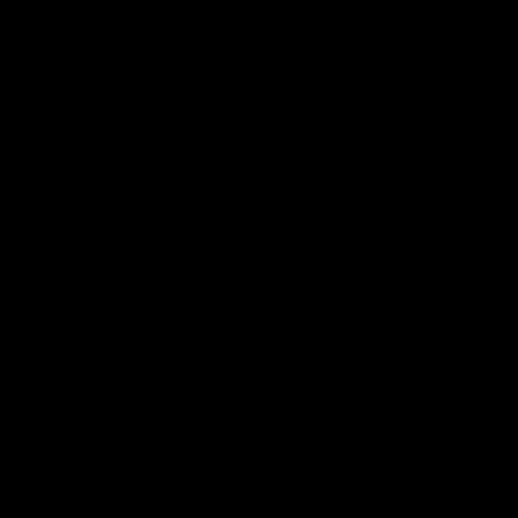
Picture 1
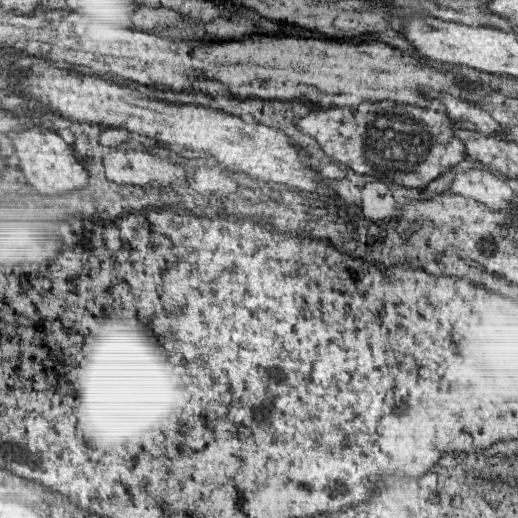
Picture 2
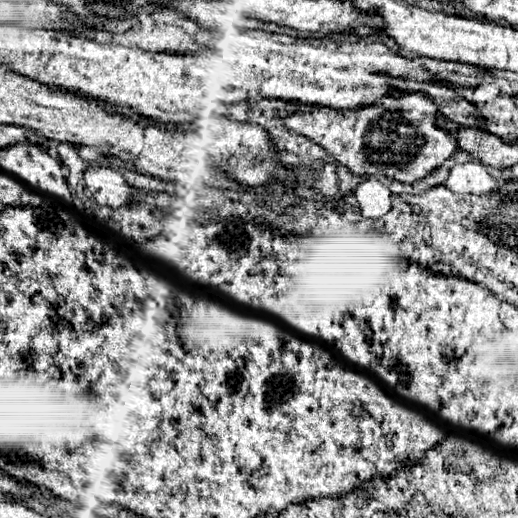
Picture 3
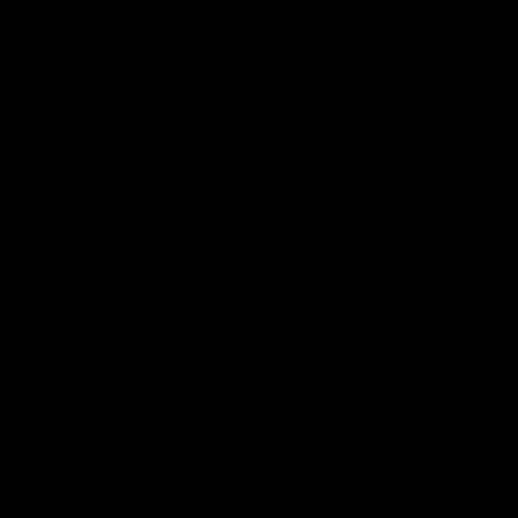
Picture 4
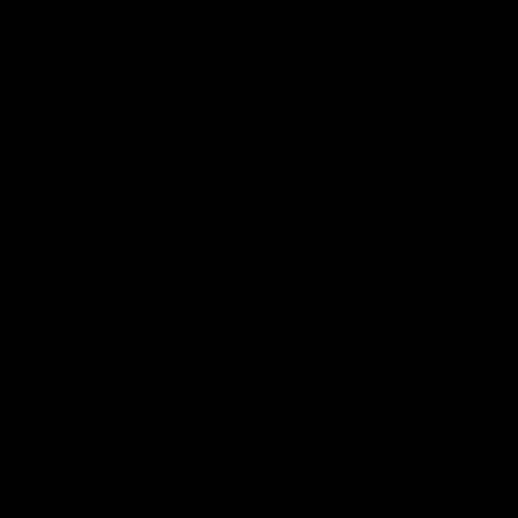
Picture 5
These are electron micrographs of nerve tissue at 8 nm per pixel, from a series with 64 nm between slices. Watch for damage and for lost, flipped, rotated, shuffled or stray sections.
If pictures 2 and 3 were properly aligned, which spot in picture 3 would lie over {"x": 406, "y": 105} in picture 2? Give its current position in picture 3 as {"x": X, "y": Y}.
{"x": 404, "y": 104}

